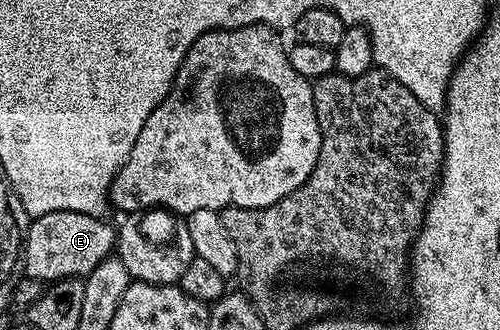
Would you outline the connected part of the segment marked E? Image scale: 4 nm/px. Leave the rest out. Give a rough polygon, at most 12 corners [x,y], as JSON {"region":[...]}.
{"region":[[47,212],[25,233],[23,274],[85,278],[118,231],[83,212]]}

